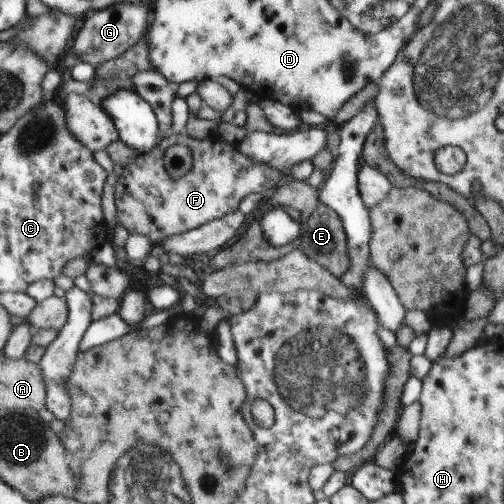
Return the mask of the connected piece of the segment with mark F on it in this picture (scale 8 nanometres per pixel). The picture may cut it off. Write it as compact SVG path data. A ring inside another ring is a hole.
M216 131L202 140L172 132L161 136L153 148L137 154L122 167L121 175L114 184L116 220L128 234L146 236L152 244L161 243L228 215L249 194L271 193L284 180L283 174L277 169L245 156L236 144L221 141ZM173 145L188 146L192 156L189 170L174 179L168 175L162 161L164 150Z

